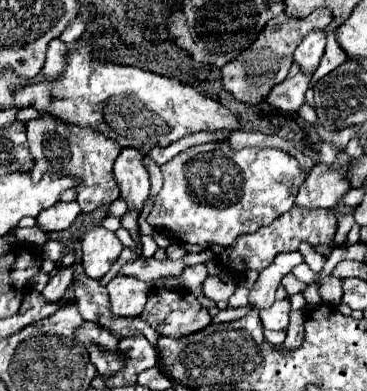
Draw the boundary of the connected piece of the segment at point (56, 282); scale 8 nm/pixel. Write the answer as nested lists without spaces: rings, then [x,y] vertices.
[[[60,268],[54,278],[48,280],[48,284],[42,290],[42,296],[46,302],[58,302],[64,298],[64,292],[72,284],[72,268]]]

